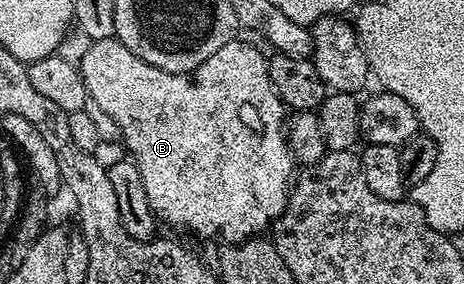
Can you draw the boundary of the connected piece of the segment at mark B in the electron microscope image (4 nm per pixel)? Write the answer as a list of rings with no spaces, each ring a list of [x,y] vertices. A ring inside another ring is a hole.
[[[117,37],[93,40],[80,64],[89,102],[95,103],[101,114],[107,115],[118,124],[121,131],[121,142],[129,158],[133,159],[140,169],[140,181],[144,181],[144,193],[148,193],[148,205],[152,205],[155,216],[161,222],[163,219],[164,222],[180,227],[184,231],[191,231],[192,234],[199,235],[202,239],[214,239],[219,235],[220,238],[226,239],[222,241],[227,244],[241,243],[244,239],[261,236],[265,232],[262,230],[265,227],[267,230],[281,215],[286,208],[288,192],[292,186],[292,176],[295,174],[294,163],[296,164],[295,156],[287,140],[287,132],[284,130],[284,121],[282,125],[282,118],[288,115],[288,108],[282,102],[277,87],[270,79],[270,65],[267,56],[262,56],[250,43],[238,42],[231,41],[228,45],[224,45],[224,49],[216,49],[216,53],[212,53],[212,57],[204,61],[204,65],[200,65],[189,75],[170,75],[158,67],[148,65],[140,57],[132,54]]]

